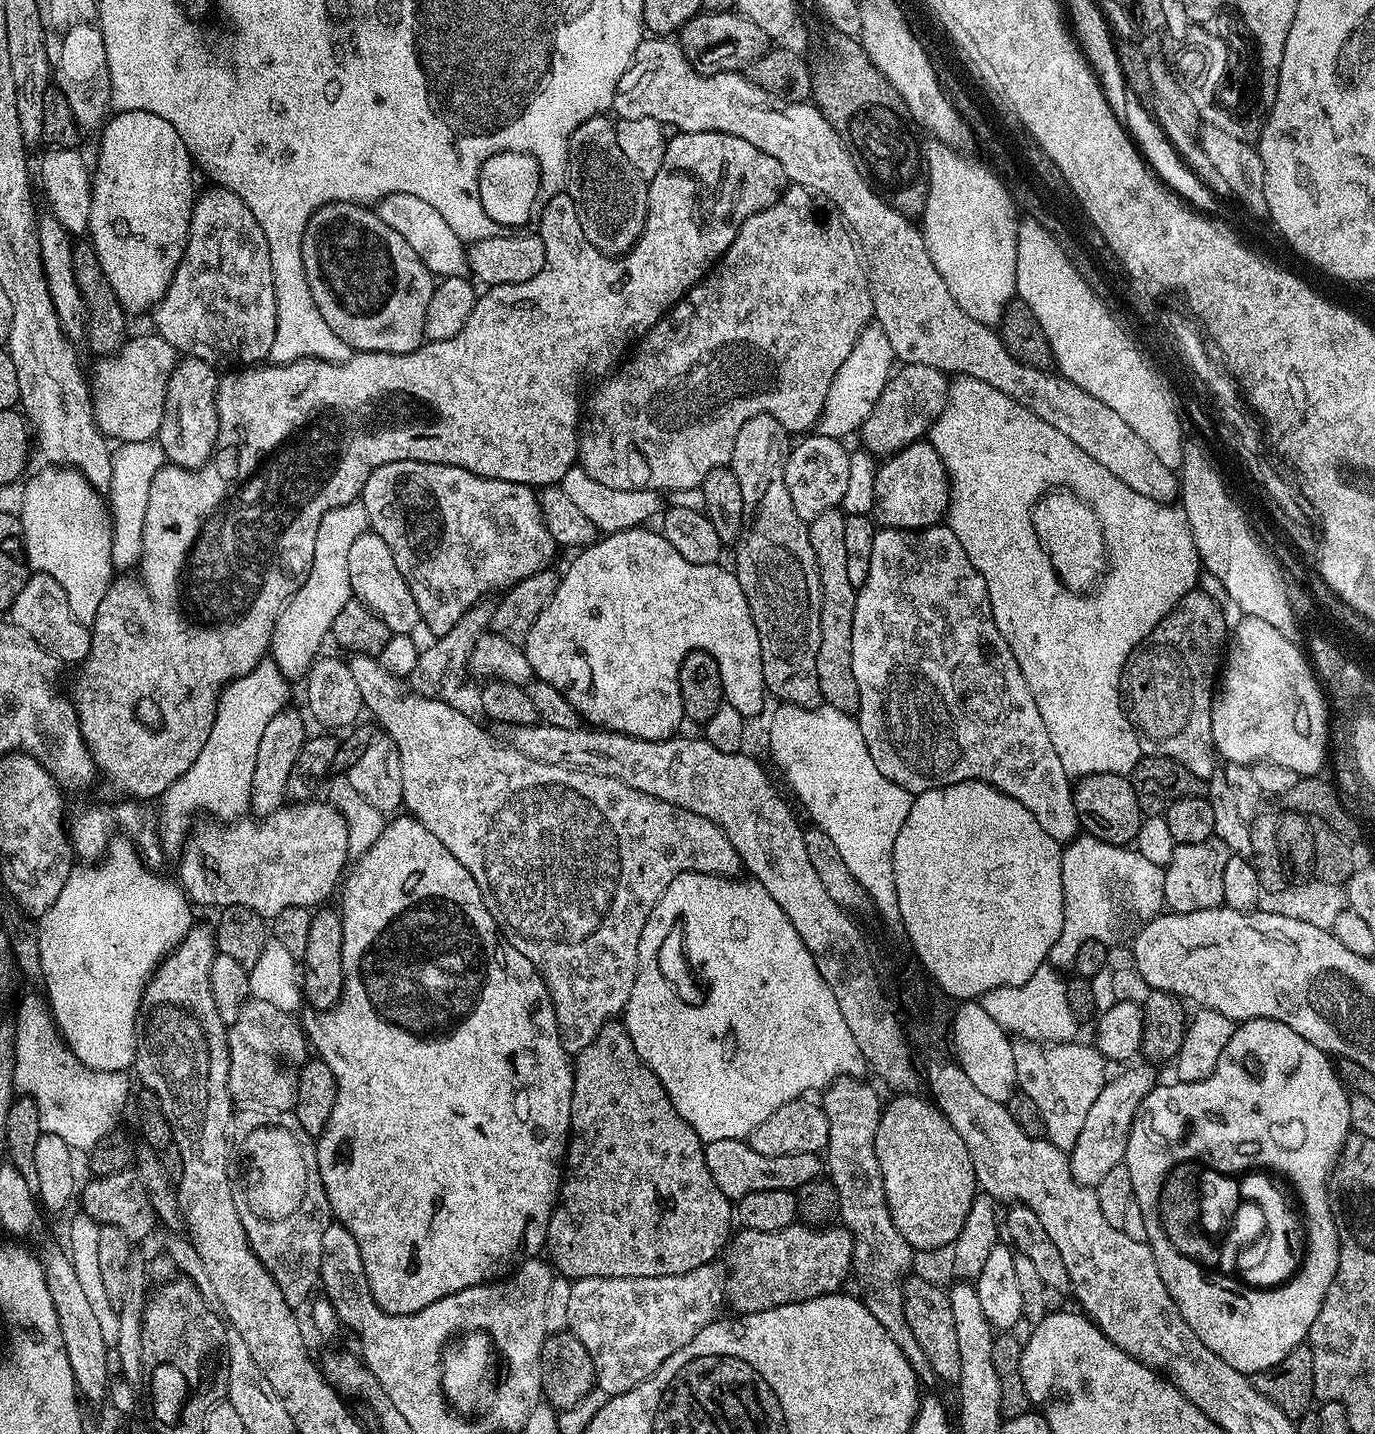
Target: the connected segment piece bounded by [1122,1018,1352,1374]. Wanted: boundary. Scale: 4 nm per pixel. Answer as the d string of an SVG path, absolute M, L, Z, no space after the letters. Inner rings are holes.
M1266 1018L1245 1020L1236 1024L1234 1034L1230 1038L1230 1042L1226 1042L1226 1050L1222 1050L1222 1058L1218 1058L1218 1066L1214 1070L1214 1074L1210 1074L1210 1078L1189 1084L1171 1083L1157 1083L1156 1087L1150 1090L1150 1094L1146 1094L1146 1098L1142 1098L1132 1119L1132 1129L1128 1135L1128 1145L1122 1161L1130 1170L1132 1198L1138 1206L1138 1210L1142 1210L1142 1222L1146 1222L1147 1244L1151 1246L1154 1258L1158 1262L1158 1274L1162 1274L1162 1282L1166 1282L1166 1290L1170 1294L1170 1298L1174 1298L1174 1302L1178 1306L1182 1318L1186 1318L1190 1330L1194 1330L1194 1334L1198 1334L1198 1338L1202 1338L1204 1345L1210 1350L1214 1350L1214 1354L1218 1354L1218 1358L1222 1358L1222 1362L1226 1362L1226 1366L1234 1366L1234 1370L1245 1374L1255 1374L1282 1362L1282 1358L1286 1358L1286 1354L1290 1354L1290 1350L1294 1350L1307 1341L1310 1326L1314 1326L1314 1318L1318 1318L1318 1310L1322 1310L1326 1290L1330 1290L1330 1286L1334 1282L1334 1274L1340 1269L1340 1229L1338 1216L1334 1211L1333 1197L1332 1200L1328 1197L1328 1188L1330 1192L1330 1177L1338 1164L1344 1143L1348 1141L1352 1132L1350 1096L1336 1074L1329 1053L1314 1046L1314 1042L1306 1042L1306 1038L1302 1038L1302 1034L1294 1034L1294 1030L1290 1030L1290 1026ZM1184 1156L1204 1156L1204 1160L1212 1160L1212 1164L1220 1164L1220 1168L1244 1168L1244 1164L1276 1164L1276 1168L1284 1168L1284 1172L1288 1172L1288 1176L1292 1176L1292 1180L1296 1180L1296 1184L1300 1184L1300 1192L1304 1192L1304 1204L1308 1204L1308 1224L1312 1224L1312 1252L1308 1252L1308 1268L1304 1268L1304 1272L1300 1272L1300 1280L1296 1280L1296 1284L1292 1284L1292 1288L1284 1288L1284 1292L1271 1292L1267 1286L1261 1286L1256 1292L1248 1292L1248 1284L1245 1288L1236 1288L1236 1284L1232 1284L1232 1280L1216 1280L1216 1270L1209 1270L1204 1266L1192 1268L1192 1264L1188 1264L1188 1260L1180 1260L1180 1256L1176 1256L1176 1252L1172 1252L1172 1244L1168 1244L1168 1240L1164 1240L1164 1232L1160 1232L1160 1224L1156 1224L1156 1192L1160 1192L1160 1176L1164 1176L1164 1168L1168 1168L1168 1164L1172 1164L1172 1160L1184 1160Z

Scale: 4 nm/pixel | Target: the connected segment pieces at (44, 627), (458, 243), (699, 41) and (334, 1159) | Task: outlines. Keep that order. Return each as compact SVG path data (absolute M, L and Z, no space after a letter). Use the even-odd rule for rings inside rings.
M37 572L29 575L26 586L22 586L18 598L14 598L10 620L22 630L26 630L28 638L38 642L49 656L56 657L65 665L79 665L90 654L92 634L89 625L74 618L70 604L66 602L66 592L62 590L62 586L58 586L58 582L54 582L54 578L46 574Z
M390 194L379 200L376 213L386 226L402 235L414 254L421 258L434 276L459 276L465 271L467 251L463 240L443 221L442 214L430 202L425 202L414 194Z
M704 12L690 18L678 33L678 43L684 57L701 76L713 76L719 72L740 72L768 51L770 41L754 22L745 16L731 12Z
M411 815L389 819L370 850L355 861L339 893L342 920L342 970L344 992L335 1008L327 1012L305 1011L302 1027L315 1055L330 1066L336 1079L334 1114L324 1133L315 1141L318 1170L328 1195L332 1215L354 1234L362 1250L362 1264L372 1297L389 1316L409 1316L458 1290L495 1281L511 1273L514 1266L541 1255L548 1239L552 1210L560 1194L562 1165L566 1160L572 1127L572 1069L570 1054L562 1046L550 990L540 972L514 946L502 942L500 928L482 898L478 882Z

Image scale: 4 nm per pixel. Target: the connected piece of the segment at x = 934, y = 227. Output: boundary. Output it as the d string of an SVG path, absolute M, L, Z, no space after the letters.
M932 138L929 139L929 144L926 143L922 148L922 160L926 165L926 175L928 178L928 193L926 194L926 202L924 203L924 210L922 213L922 221L924 220L924 224L922 223L922 231L924 234L924 241L926 242L926 250L930 254L930 262L934 262L934 270L938 270L938 274L942 274L942 282L946 282L946 290L950 290L950 294L954 298L954 302L958 306L962 306L962 310L966 310L966 314L970 314L970 318L974 318L978 322L982 322L983 324L987 324L989 326L999 325L1000 319L1004 316L1004 311L1006 310L1006 306L1012 301L1012 299L1016 296L1016 276L1015 276L1015 250L1016 250L1016 231L1017 224L1015 220L1015 210L1012 204L1009 204L1008 195L1006 195L1006 188L1001 185L999 182L999 175L996 174L995 171L987 163L984 164L975 164L972 160L967 160L964 156L959 156L958 153L955 152L954 149L951 148L950 145L944 144L948 142L941 142L939 139Z

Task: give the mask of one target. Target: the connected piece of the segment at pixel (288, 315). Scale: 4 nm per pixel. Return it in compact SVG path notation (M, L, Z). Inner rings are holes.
M276 244L270 250L270 274L274 274L274 302L276 303L276 329L274 330L274 346L270 346L268 360L273 364L290 364L295 360L324 360L330 364L345 364L354 354L353 348L330 326L326 326L326 318L318 314L318 306L314 306L314 294L310 294L310 282L306 282L306 270L302 258L294 258L292 272L284 272L284 260L276 260Z

